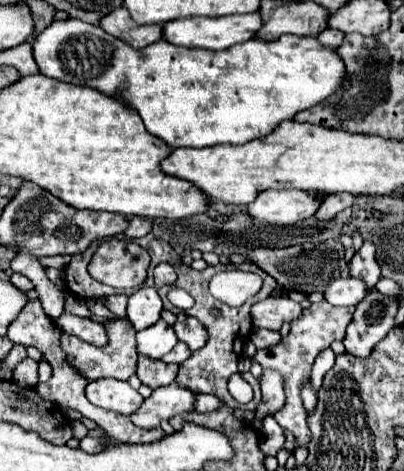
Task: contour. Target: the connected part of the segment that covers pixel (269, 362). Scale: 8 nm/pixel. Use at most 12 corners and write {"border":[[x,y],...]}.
{"border":[[311,304],[289,336],[255,352],[283,376],[275,420],[307,444],[301,388],[317,354],[341,340],[355,308]]}

